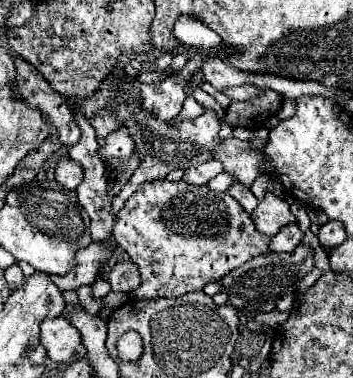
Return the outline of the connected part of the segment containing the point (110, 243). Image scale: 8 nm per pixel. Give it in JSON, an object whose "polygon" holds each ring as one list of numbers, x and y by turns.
{"polygon":[[113,239,91,241,85,249,79,249,75,253,77,265,73,267,73,271,69,271,65,275,51,275,51,281,61,291,79,289,83,285,93,285,97,275,101,273,101,267,111,259,115,247,117,247,117,243]]}

